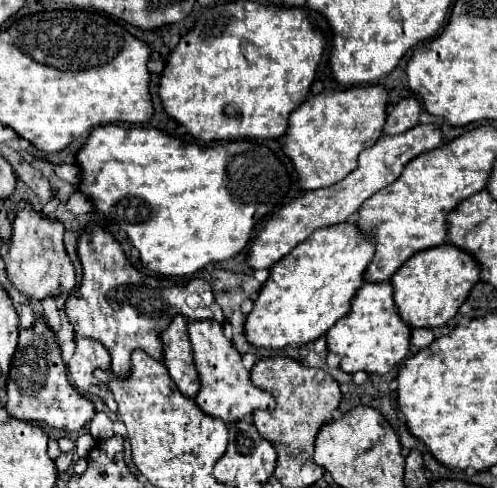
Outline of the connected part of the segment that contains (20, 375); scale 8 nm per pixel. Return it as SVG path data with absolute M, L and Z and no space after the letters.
M35 318L31 328L21 328L15 356L11 360L7 380L7 412L19 420L39 422L67 432L81 430L95 416L93 402L71 386L67 380L67 366L61 358L55 332L47 326L45 318Z

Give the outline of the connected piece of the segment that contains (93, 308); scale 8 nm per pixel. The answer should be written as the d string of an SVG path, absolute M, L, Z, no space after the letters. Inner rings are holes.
M101 226L93 228L91 242L81 242L77 248L83 264L83 282L69 296L65 312L75 332L81 336L95 338L105 344L111 354L111 370L125 378L131 370L131 352L141 348L149 356L161 360L163 346L159 332L171 324L171 318L181 314L189 320L213 318L211 304L213 292L205 280L189 280L185 284L171 284L151 278L139 272L125 256L121 244L105 232Z

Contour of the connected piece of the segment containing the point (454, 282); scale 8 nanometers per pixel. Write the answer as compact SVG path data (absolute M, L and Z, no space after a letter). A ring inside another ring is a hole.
M441 244L423 252L417 252L415 256L411 256L411 260L407 260L391 278L393 284L393 292L395 292L395 304L399 306L399 314L403 320L407 320L407 324L411 328L423 326L423 328L435 328L435 326L443 326L447 324L459 310L459 306L467 300L471 288L481 280L481 266L477 262L475 256L467 254L465 250L453 246L453 244Z

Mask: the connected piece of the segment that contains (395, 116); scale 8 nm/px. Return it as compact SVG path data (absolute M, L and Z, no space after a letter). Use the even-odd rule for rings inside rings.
M409 96L409 98L403 98L399 104L393 106L393 110L389 112L387 116L387 122L385 122L385 128L383 132L393 136L393 134L403 134L405 130L413 128L417 122L419 122L419 114L421 114L421 104L417 98Z

